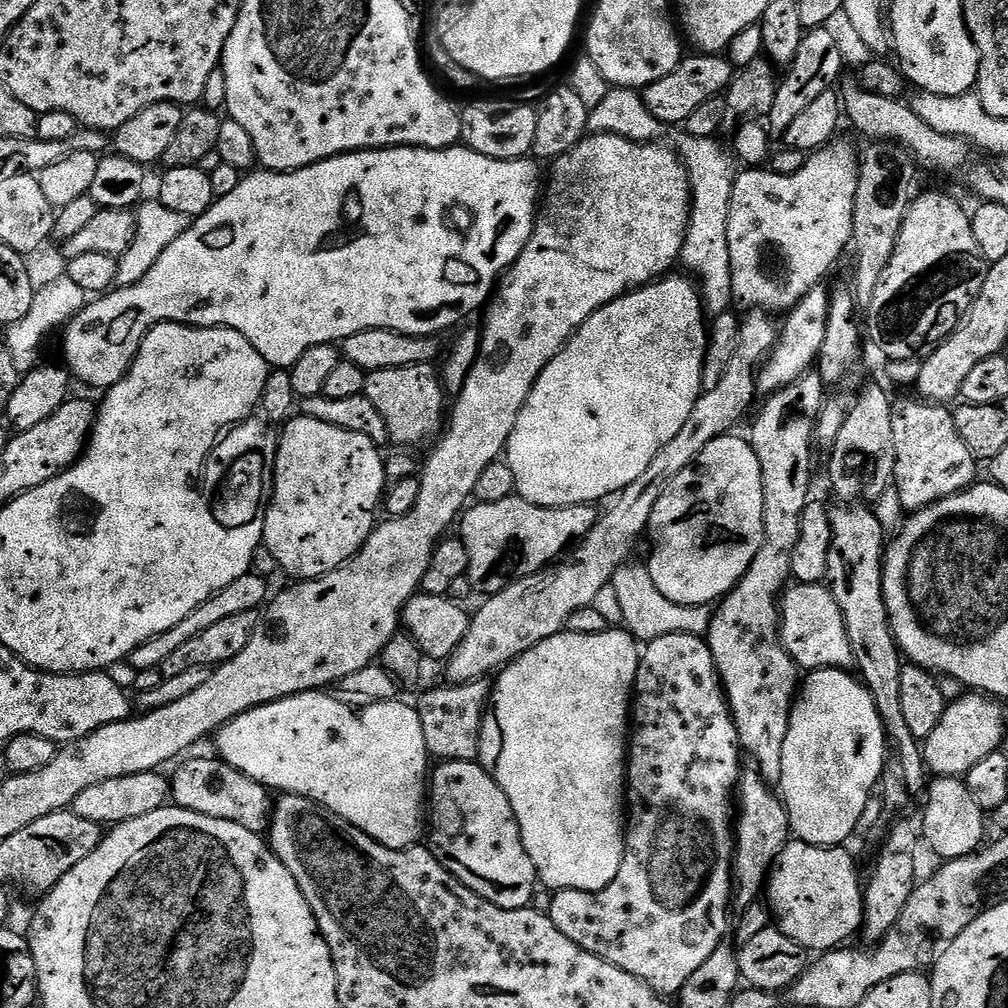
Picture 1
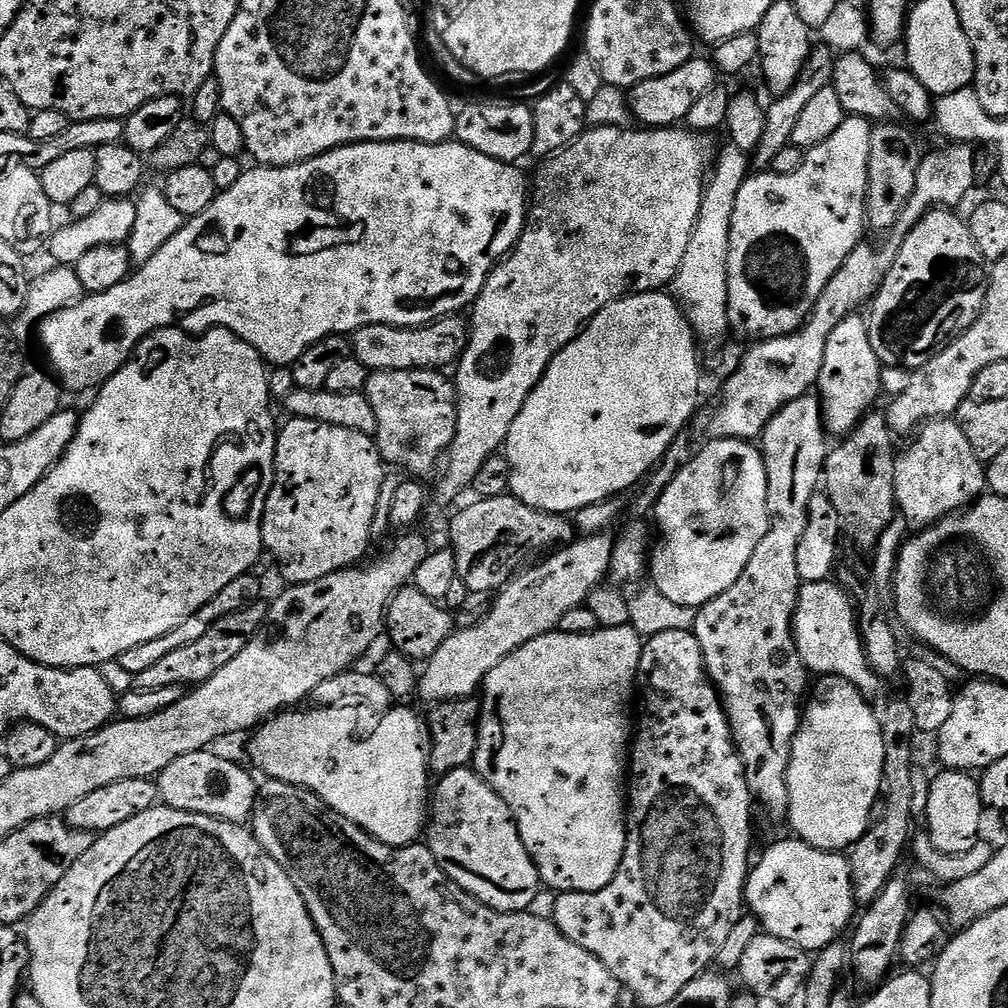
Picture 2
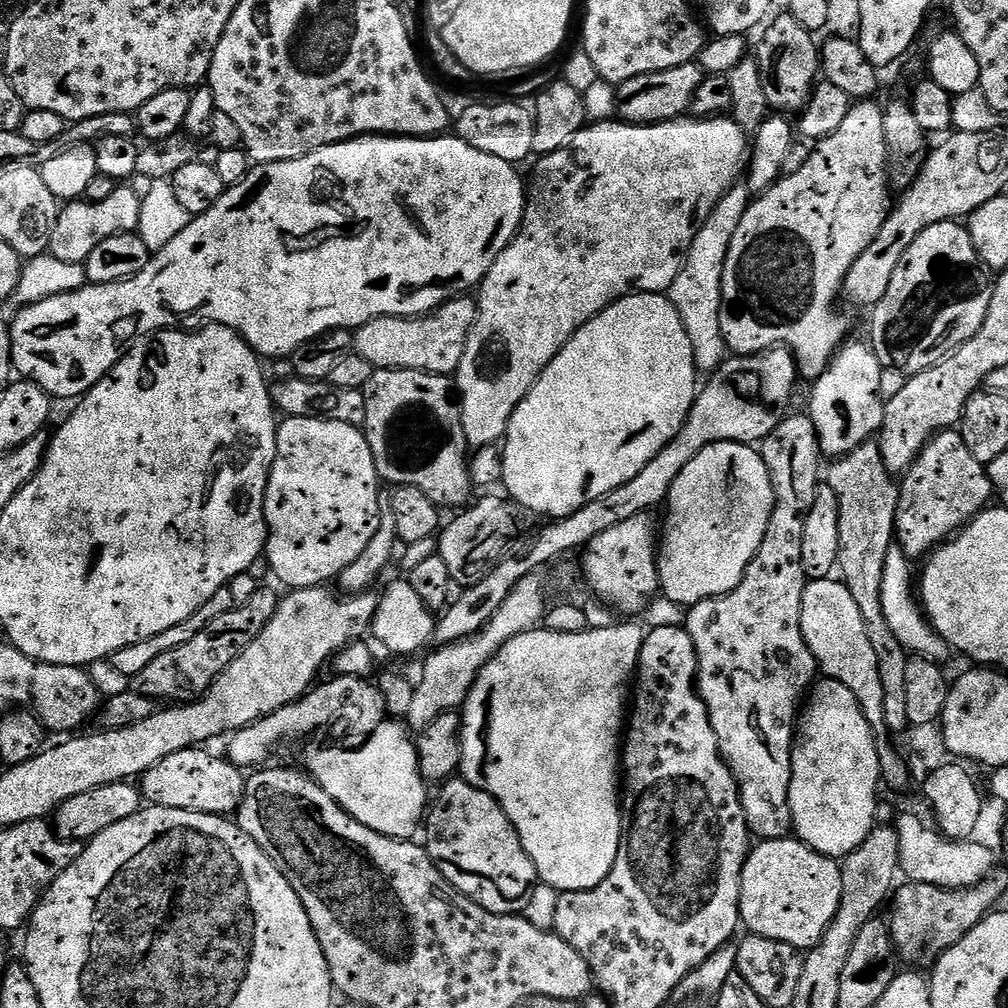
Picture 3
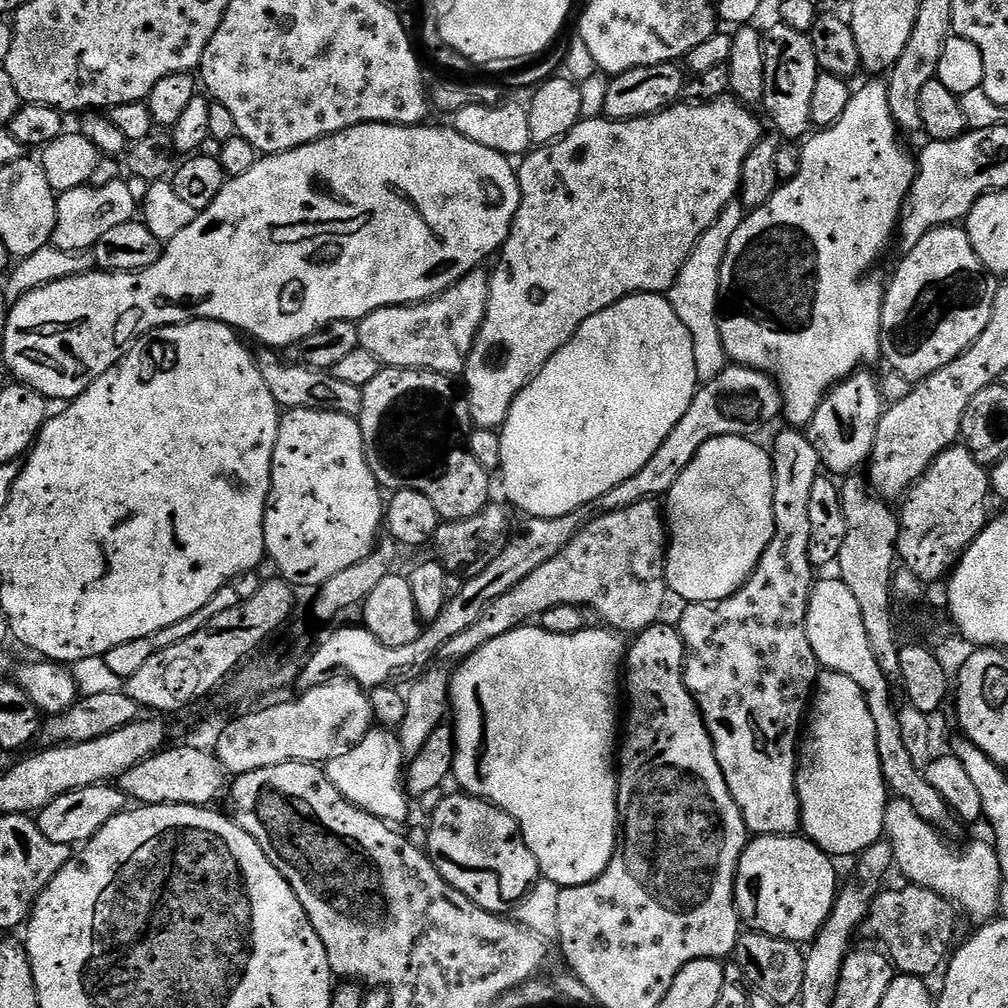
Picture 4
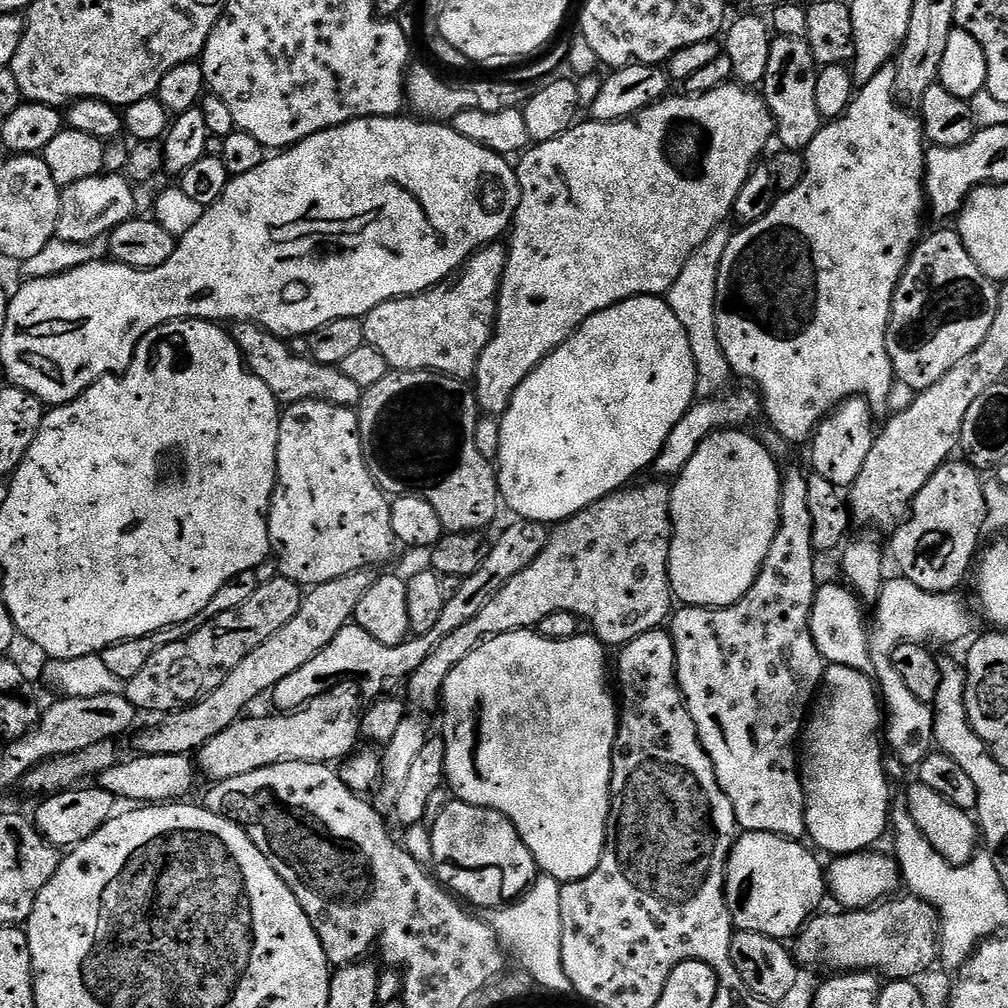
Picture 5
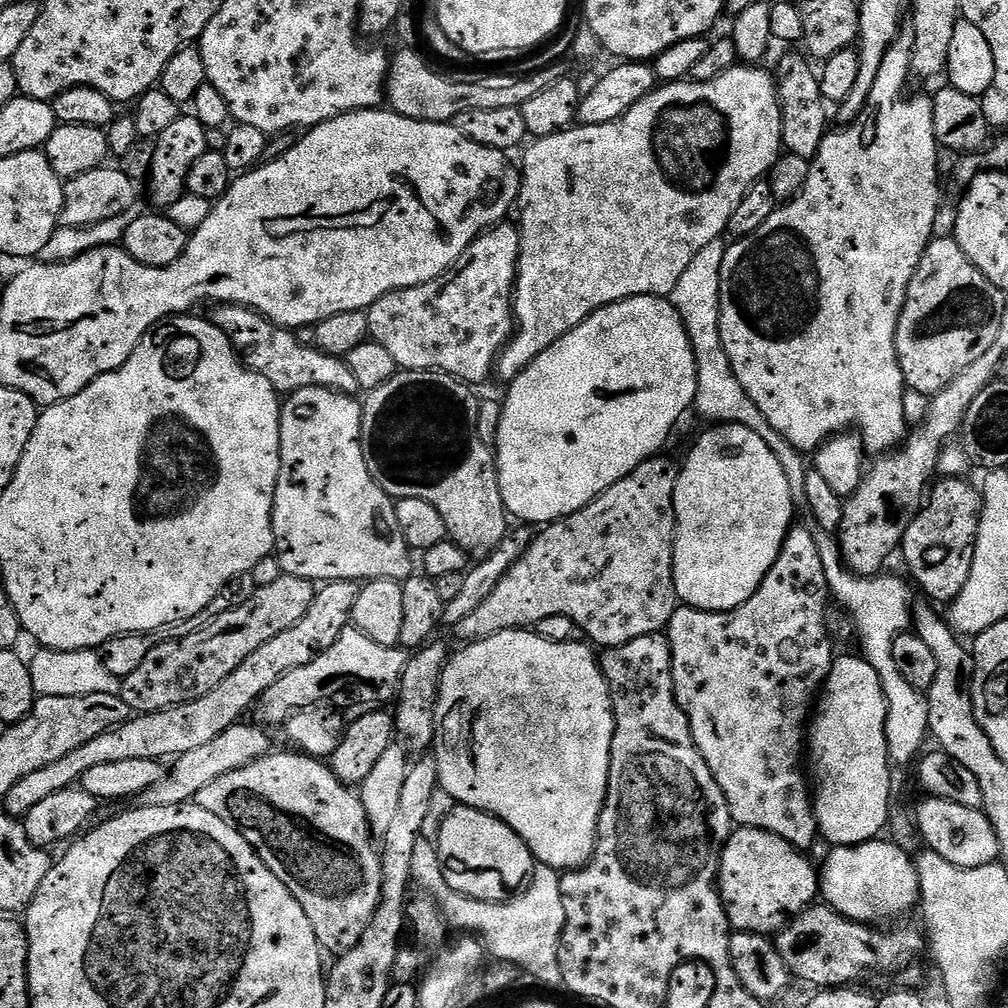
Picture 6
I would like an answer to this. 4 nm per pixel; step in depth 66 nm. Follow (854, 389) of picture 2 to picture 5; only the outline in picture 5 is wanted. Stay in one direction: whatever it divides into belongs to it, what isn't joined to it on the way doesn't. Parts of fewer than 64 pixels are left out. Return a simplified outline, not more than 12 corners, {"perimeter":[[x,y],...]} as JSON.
{"perimeter":[[846,400],[810,437],[811,471],[851,489],[874,439],[872,405]]}

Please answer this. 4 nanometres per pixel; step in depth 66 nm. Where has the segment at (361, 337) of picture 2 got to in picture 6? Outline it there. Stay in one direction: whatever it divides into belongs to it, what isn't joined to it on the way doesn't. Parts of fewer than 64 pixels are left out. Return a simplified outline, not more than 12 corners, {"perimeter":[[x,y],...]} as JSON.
{"perimeter":[[520,230],[367,309],[397,369],[469,386],[514,335]]}

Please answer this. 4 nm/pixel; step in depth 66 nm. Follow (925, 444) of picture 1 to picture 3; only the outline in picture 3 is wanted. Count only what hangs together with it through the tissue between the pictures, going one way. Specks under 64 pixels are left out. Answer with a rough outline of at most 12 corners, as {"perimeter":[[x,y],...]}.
{"perimeter":[[956,430],[903,473],[895,539],[909,558],[955,536],[994,496]]}

